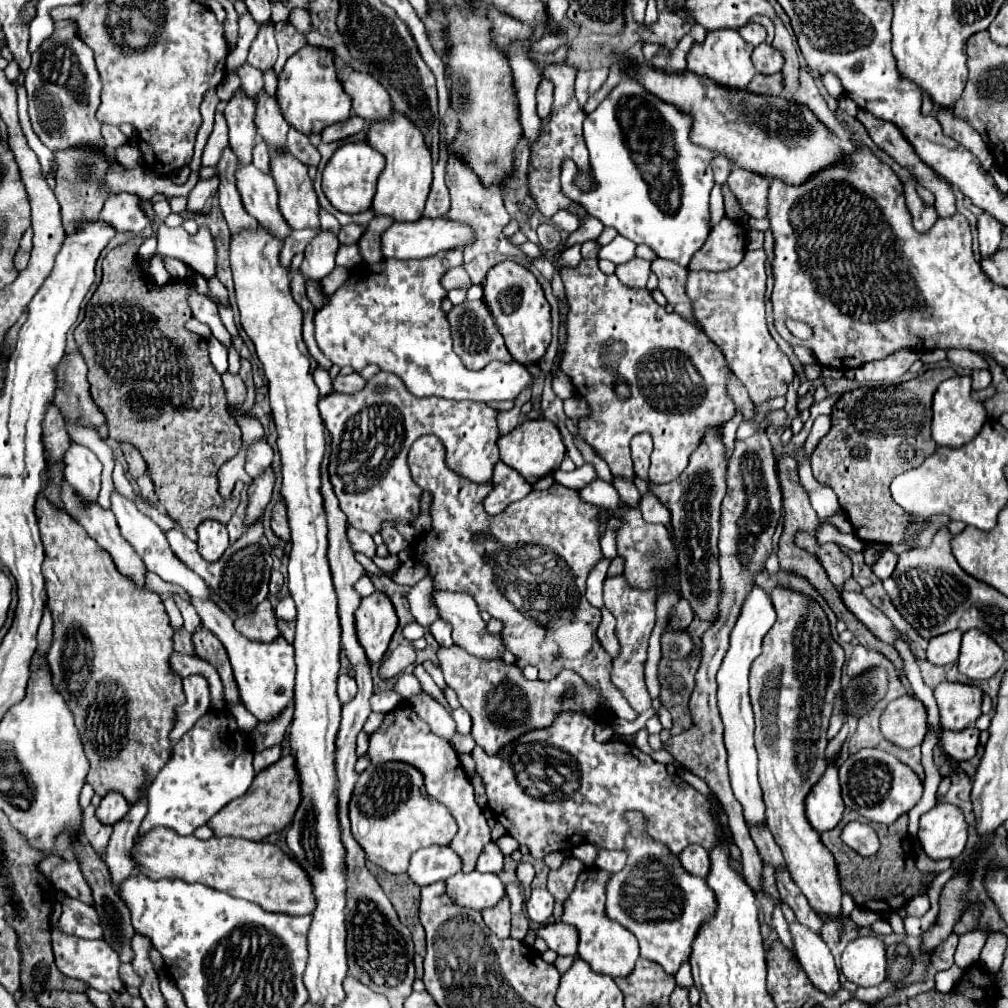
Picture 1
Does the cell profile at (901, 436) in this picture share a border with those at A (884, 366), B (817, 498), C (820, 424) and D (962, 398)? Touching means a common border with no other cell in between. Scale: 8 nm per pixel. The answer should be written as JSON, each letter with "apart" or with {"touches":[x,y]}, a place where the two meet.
{"A":{"touches":[876,384]},"B":{"touches":[824,483]},"C":{"touches":[821,438]},"D":{"touches":[938,387]}}

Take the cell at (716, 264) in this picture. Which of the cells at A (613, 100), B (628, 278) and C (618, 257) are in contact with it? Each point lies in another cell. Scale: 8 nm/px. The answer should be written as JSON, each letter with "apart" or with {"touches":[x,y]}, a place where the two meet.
{"A":{"touches":[699,248]},"B":"apart","C":"apart"}

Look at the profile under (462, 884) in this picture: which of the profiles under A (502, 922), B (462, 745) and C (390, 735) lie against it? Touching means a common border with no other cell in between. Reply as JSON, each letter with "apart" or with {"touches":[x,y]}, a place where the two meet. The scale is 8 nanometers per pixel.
{"A":{"touches":[493,905]},"B":"apart","C":{"touches":[467,872]}}

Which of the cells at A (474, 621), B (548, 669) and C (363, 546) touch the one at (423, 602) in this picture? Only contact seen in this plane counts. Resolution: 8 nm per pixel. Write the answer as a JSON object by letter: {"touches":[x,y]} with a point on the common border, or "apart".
{"A":{"touches":[435,604]},"B":{"touches":[431,581]},"C":"apart"}

